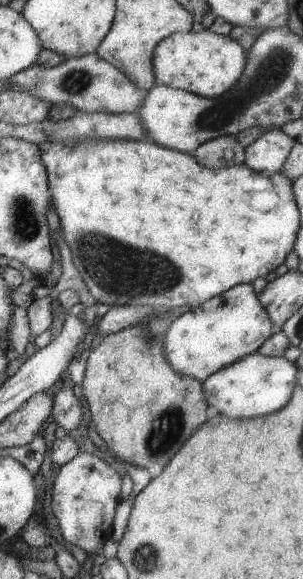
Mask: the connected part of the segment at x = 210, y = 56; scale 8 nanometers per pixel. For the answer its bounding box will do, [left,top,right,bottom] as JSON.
[153,29,245,97]

